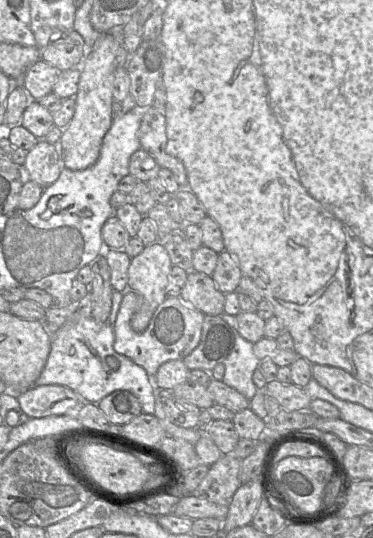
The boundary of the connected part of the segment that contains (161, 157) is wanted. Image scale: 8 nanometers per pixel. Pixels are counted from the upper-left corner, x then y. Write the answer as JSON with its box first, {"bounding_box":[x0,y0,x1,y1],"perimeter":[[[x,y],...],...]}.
{"bounding_box":[138,106,189,187],"perimeter":[[[149,106],[142,117],[138,138],[141,149],[147,151],[161,168],[169,169],[181,187],[189,187],[183,163],[166,151],[168,139],[165,112]]]}

